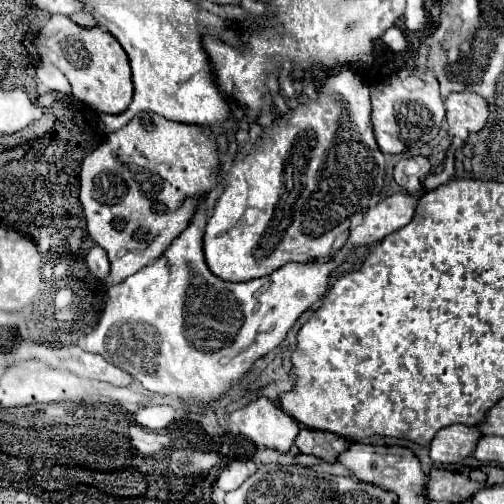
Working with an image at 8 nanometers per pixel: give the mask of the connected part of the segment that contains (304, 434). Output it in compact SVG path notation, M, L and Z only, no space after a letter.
M303 428L295 440L301 454L313 454L327 462L335 460L337 454L345 452L349 448L349 440L331 434L331 432L319 432L319 430L307 430Z

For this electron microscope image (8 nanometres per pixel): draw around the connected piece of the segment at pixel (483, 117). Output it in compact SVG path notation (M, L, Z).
M451 92L445 100L451 134L459 130L479 132L487 124L487 100L475 92Z

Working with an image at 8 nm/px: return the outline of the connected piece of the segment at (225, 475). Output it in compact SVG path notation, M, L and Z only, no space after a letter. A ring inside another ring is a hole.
M234 459L220 473L215 486L225 492L230 492L241 486L246 480L247 466L244 460Z

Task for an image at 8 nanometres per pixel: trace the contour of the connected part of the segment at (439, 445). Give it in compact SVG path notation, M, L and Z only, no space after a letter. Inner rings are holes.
M453 424L441 428L431 442L431 460L435 464L459 464L473 454L481 432L477 426ZM439 452L439 454L437 454Z

